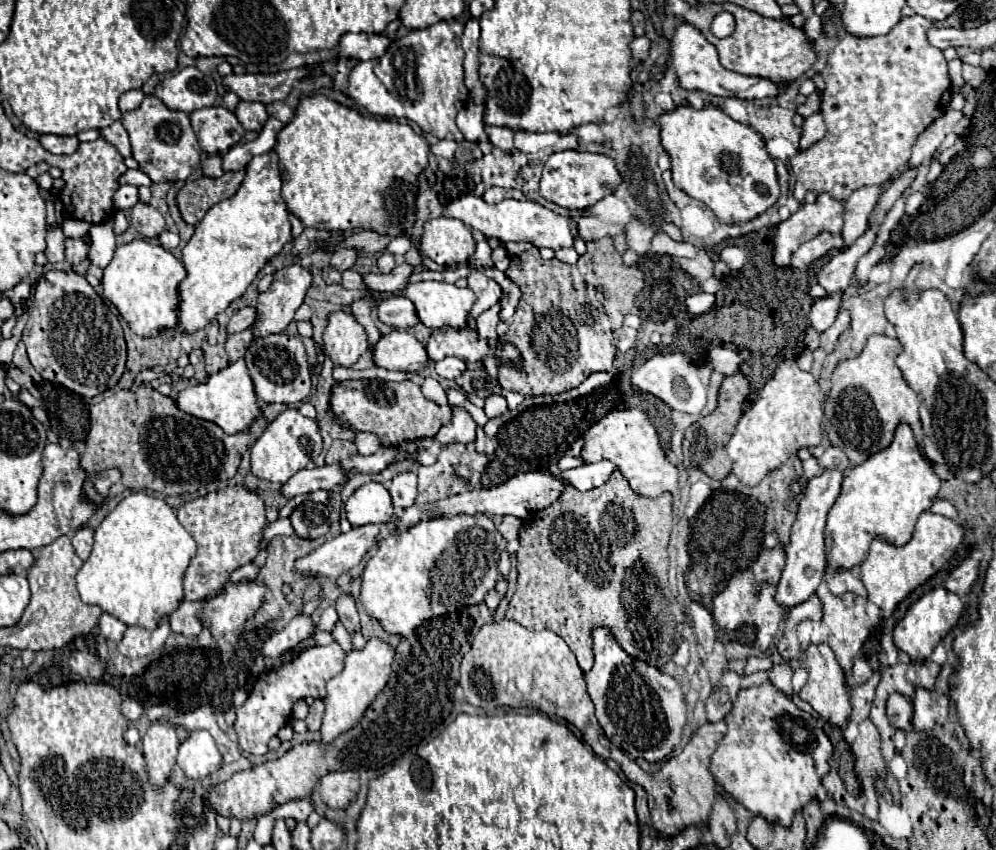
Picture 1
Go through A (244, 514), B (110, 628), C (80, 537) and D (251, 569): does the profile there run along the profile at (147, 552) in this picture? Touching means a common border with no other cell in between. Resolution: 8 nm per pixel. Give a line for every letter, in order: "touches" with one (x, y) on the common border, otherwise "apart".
A: touches (192, 557)
B: touches (116, 618)
C: touches (92, 545)
D: apart

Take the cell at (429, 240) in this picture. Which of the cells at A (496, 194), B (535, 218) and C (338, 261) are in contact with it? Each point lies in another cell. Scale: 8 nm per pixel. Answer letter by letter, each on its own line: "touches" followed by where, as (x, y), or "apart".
A: apart
B: touches (458, 220)
C: apart

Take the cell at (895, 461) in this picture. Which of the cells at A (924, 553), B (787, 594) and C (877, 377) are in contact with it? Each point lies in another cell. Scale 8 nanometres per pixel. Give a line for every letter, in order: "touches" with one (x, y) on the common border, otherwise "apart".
A: touches (889, 542)
B: touches (826, 517)
C: touches (891, 440)

